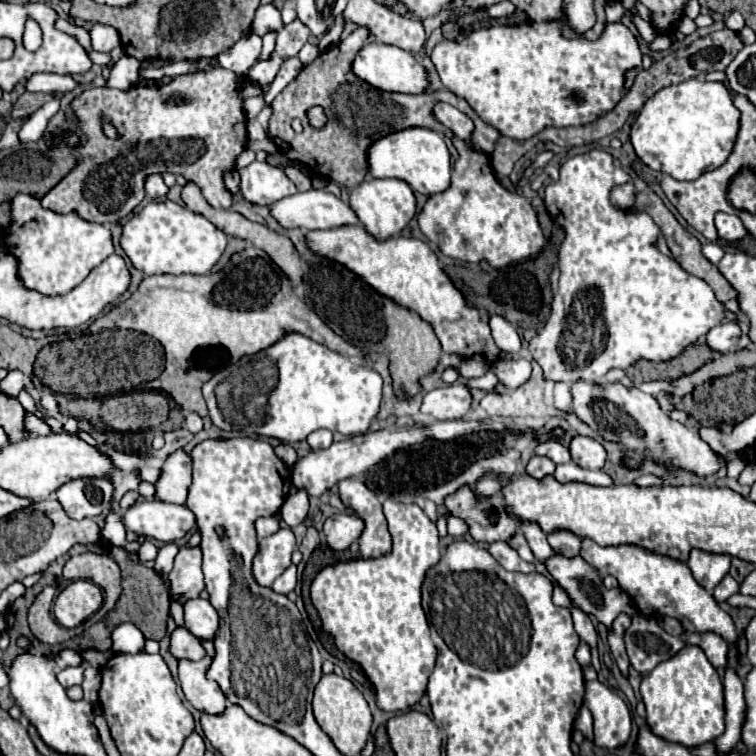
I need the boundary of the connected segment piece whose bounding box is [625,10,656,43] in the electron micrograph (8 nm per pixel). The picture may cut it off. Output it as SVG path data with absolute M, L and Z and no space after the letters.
M629 10L625 11L625 16L631 20L646 42L651 43L656 38L656 32L654 32L654 29L649 22L643 20L639 15L632 15Z

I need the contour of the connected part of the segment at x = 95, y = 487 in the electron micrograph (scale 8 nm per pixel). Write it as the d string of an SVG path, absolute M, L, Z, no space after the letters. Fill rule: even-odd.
M76 478L56 490L56 498L74 520L92 518L108 510L112 484L104 478Z

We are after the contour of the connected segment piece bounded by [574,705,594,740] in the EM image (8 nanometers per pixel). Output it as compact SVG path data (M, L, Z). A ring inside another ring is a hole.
M583 705L579 710L578 718L576 718L574 726L576 726L588 740L594 738L594 736L592 736L592 714L590 714L590 711L586 706Z

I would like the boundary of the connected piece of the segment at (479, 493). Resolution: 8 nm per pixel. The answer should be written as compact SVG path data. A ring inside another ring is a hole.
M488 476L480 481L475 488L476 499L489 498L495 493L499 492L502 488L502 480L498 480L496 476Z

